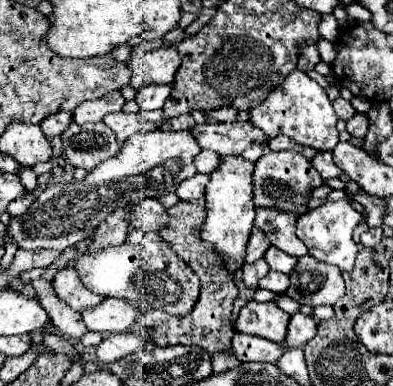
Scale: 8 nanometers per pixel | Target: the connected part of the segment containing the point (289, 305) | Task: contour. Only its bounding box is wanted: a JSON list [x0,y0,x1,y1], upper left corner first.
[275,293,301,315]

